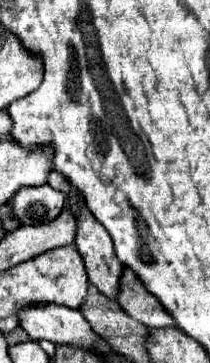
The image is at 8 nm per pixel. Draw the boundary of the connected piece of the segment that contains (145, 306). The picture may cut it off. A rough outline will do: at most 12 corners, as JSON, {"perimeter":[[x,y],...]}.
{"perimeter":[[131,269],[117,303],[145,327],[175,327],[163,305]]}

